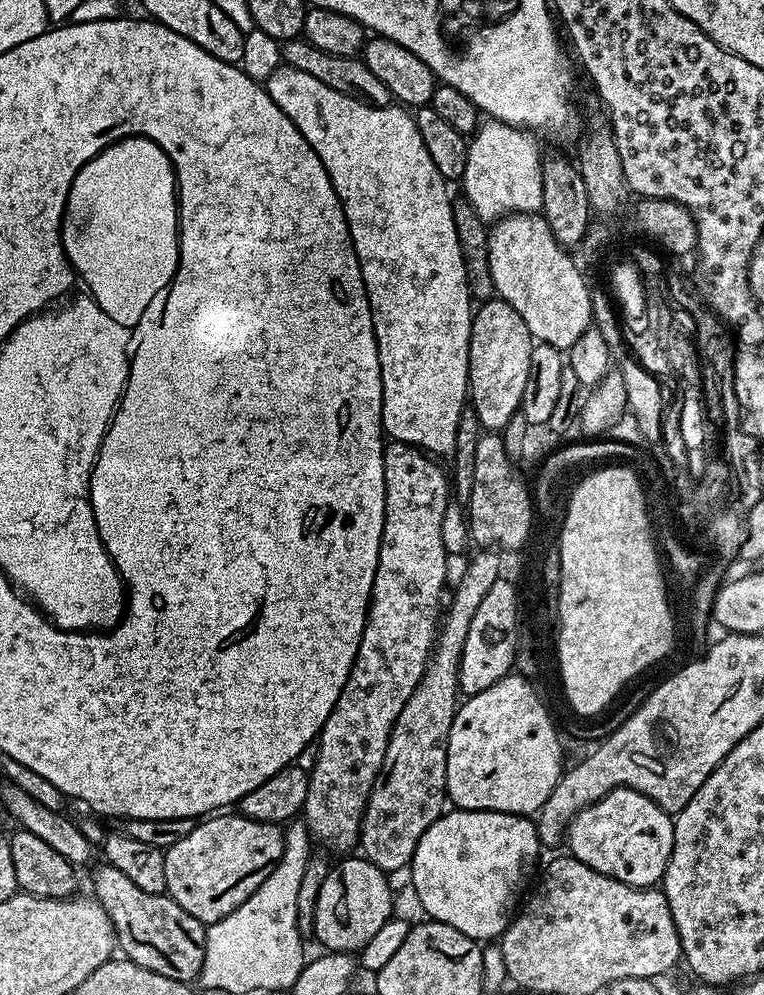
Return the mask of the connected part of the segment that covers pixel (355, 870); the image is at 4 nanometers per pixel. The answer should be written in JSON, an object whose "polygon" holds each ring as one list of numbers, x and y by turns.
{"polygon":[[356,854,341,860,344,860,341,864,331,865,322,883,314,910,313,930,315,939,320,940,327,951,356,954,388,920,393,919,392,888,386,873,370,861]]}

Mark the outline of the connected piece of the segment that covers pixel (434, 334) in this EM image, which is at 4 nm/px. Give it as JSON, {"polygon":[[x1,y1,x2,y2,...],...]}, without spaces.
{"polygon":[[287,66,276,69,266,82,268,97,294,122,294,126,310,142,314,154,322,162,330,182,340,199,342,210,346,214,346,222,350,230,352,245,358,258,358,266,362,270,362,282,366,286,368,305,372,311,372,325,378,346,378,362,382,378,382,402,380,403,380,423,385,433,389,432,392,440,401,440,404,444,423,450,428,454,436,452,452,452,456,448,456,431,460,428,460,415,466,412,468,395,468,355,470,354,470,334,472,333,472,317,474,301,468,292,466,282,466,266,462,262,462,245,458,242,458,230,454,230,454,196,448,193,449,181,434,166,434,158,426,151,426,142,422,142,422,134,418,134,416,117,407,107,395,103,386,106,370,106,350,98,346,94,338,94,338,90,330,90,323,82,318,82,314,74,305,74,303,70,294,70]]}

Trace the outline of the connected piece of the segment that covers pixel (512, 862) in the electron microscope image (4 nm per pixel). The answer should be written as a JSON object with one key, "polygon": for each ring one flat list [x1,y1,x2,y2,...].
{"polygon":[[445,811,430,826,430,830,418,838,418,846,412,855,410,873,412,872,412,888,416,891,416,900,424,907,425,917,446,926,454,926,454,930,462,930,462,934,471,940,495,941,503,936,512,923,514,909,521,903,520,891,536,872,540,851,540,835,529,817,516,816,512,812]]}

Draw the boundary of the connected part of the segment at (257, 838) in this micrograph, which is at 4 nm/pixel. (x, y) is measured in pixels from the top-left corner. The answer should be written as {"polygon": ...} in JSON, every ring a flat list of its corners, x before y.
{"polygon":[[212,814,201,819,186,838,174,842,164,852,166,892,186,914,194,914,198,922,210,925,226,918,274,870,284,853,285,829,278,824,258,822,239,814]]}

